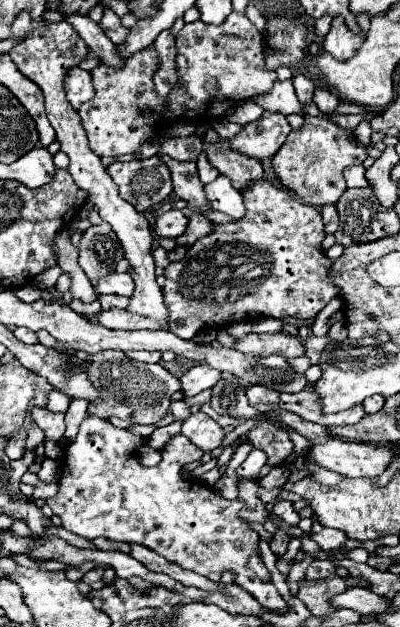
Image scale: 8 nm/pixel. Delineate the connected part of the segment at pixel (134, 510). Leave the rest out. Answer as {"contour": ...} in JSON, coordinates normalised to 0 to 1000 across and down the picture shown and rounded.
{"contour":[[[215,663],[200,676],[200,686],[160,718],[160,734],[155,734],[155,759],[145,766],[145,788],[120,794],[115,804],[130,810],[140,823],[155,826],[155,839],[195,855],[210,855],[220,861],[235,858],[270,858],[290,864],[330,864],[330,868],[355,868],[415,893],[480,909],[505,919],[525,919],[530,912],[580,912],[585,915],[585,931],[625,944],[660,970],[670,973],[710,973],[720,963],[710,954],[695,947],[690,935],[680,931],[675,912],[660,903],[655,884],[650,884],[650,852],[630,842],[625,833],[600,826],[600,813],[610,810],[610,797],[585,794],[565,797],[530,778],[460,766],[450,750],[458,742],[495,735],[510,721],[485,711],[465,695],[445,692],[435,695],[410,715],[405,715],[405,737],[395,743],[355,743],[345,737],[345,708],[360,705],[350,692],[335,692],[325,686],[285,683],[270,670],[240,667],[240,663]]]}

